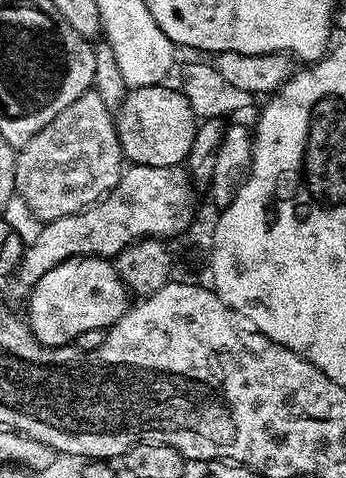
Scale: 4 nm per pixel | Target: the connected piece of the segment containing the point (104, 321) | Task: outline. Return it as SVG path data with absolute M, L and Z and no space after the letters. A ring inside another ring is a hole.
M83 254L81 258L71 258L50 268L37 282L31 283L30 289L32 295L28 298L26 321L32 327L33 336L44 346L67 346L75 343L76 338L82 336L82 332L90 332L90 328L107 331L130 308L128 289L118 276L115 265L109 259L93 254Z

